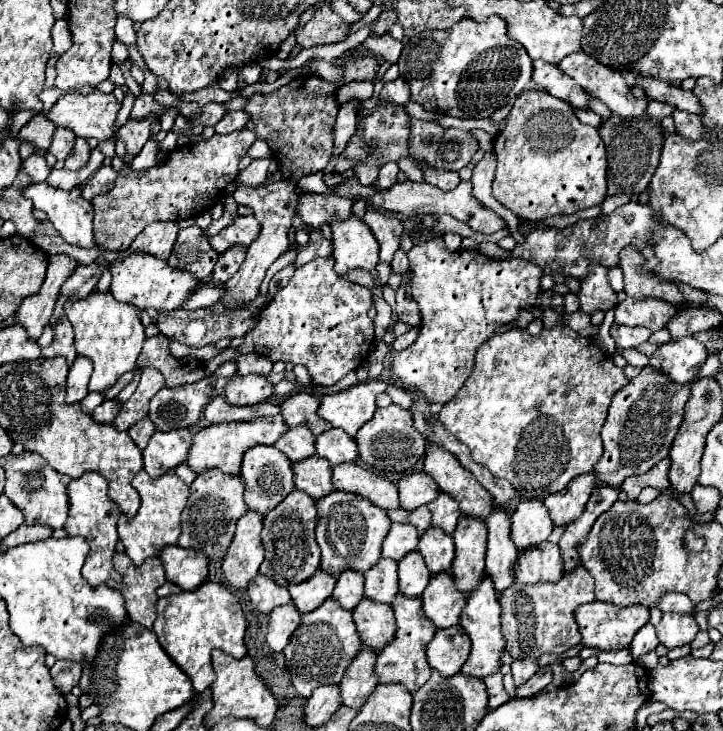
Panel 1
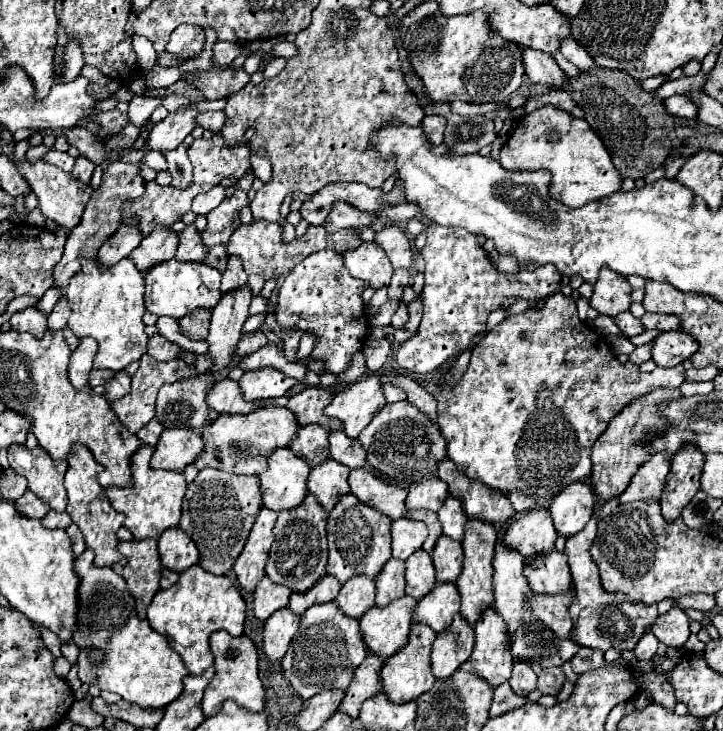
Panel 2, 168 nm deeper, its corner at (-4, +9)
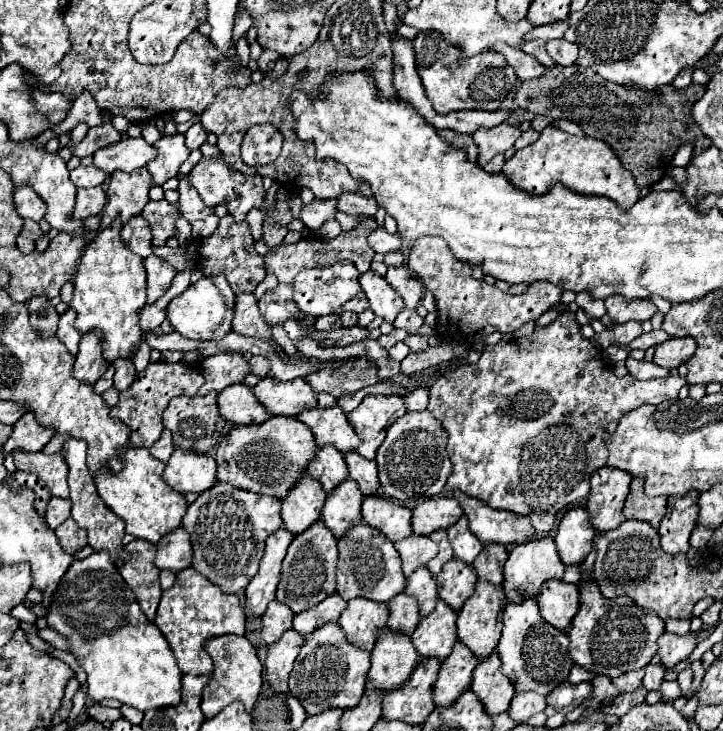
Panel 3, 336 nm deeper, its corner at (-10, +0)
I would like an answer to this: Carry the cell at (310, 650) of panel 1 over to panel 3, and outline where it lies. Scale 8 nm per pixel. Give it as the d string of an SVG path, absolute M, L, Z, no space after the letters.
M337 622L319 626L311 638L305 640L295 666L289 674L289 692L301 700L307 714L319 714L327 708L353 708L359 704L369 670L369 652L359 650L347 642Z

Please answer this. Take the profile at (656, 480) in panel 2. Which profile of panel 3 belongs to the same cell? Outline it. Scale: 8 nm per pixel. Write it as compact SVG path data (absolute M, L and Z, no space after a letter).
M633 478L631 482L631 492L625 500L625 518L635 518L635 520L645 520L651 522L655 528L659 528L659 522L665 516L665 508L667 508L667 498L663 496L655 496L655 498L647 498L645 490L643 490L643 478Z

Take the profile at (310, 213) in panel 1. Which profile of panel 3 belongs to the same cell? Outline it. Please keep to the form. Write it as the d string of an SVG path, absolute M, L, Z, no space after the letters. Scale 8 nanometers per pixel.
M375 228L375 232L371 232L367 236L367 242L369 246L375 250L375 252L391 252L391 250L399 250L401 246L405 246L403 238L399 238L399 234L389 234L385 228Z

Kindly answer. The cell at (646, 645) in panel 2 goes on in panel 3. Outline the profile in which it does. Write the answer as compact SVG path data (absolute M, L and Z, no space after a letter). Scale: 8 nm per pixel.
M647 664L645 666L645 678L643 678L643 686L647 690L657 690L661 680L663 680L663 668L659 664Z

